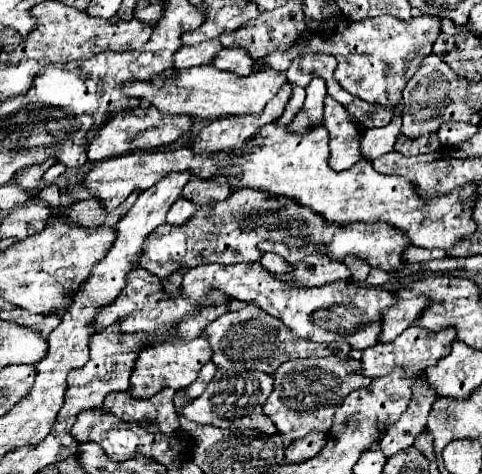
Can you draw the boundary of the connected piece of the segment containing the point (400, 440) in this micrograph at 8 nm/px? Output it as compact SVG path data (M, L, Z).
M426 379L414 381L414 393L406 413L402 413L402 417L384 433L384 437L378 443L380 451L386 457L392 457L394 453L414 443L414 439L426 429L426 419L434 401L436 401L436 393L428 385L428 381Z

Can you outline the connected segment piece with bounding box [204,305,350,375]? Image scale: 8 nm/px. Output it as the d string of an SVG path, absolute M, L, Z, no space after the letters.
M246 305L244 309L236 313L224 313L216 321L212 321L204 335L210 341L210 347L214 351L212 361L220 369L258 369L262 373L274 373L284 361L300 359L300 357L348 357L350 345L348 343L314 343L308 339L296 337L282 321L262 311L258 305Z

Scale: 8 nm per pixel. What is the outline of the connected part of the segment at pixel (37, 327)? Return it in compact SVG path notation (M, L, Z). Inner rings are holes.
M18 309L20 317L12 317L12 319L6 319L6 321L14 321L18 325L26 325L26 327L32 327L34 331L38 331L44 339L48 339L48 333L54 331L60 323L60 315L32 315L24 309Z

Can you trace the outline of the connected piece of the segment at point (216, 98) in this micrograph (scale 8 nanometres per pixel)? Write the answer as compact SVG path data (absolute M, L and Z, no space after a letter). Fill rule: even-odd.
M200 65L194 69L176 69L174 79L166 81L162 87L156 87L150 81L132 81L122 87L126 95L144 99L154 105L162 113L170 115L190 115L198 119L220 119L230 115L258 115L266 107L266 103L286 85L288 79L284 73L274 69L264 69L258 73L250 73L248 77L238 77L228 71L218 71L212 65Z

